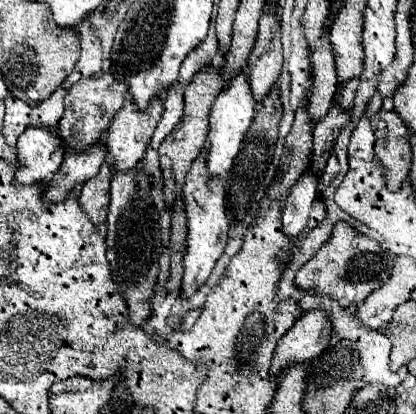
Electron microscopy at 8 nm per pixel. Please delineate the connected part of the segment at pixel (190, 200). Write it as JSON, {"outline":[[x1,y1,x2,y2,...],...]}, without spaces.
{"outline":[[207,150,201,152,199,160,193,162,191,172,183,184,183,202,187,214,187,240,185,240,185,254,183,254,183,280,181,280,181,298,191,298,209,278,217,258,225,252,227,246,227,232,229,222,225,216,225,198,223,198,223,182,221,178,213,180,207,176,205,168]]}

